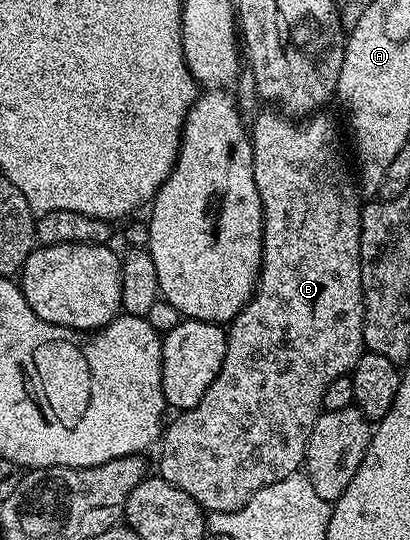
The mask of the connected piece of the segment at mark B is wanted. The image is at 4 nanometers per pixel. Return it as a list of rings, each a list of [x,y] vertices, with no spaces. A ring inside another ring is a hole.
[[[279,111],[262,112],[250,124],[254,186],[258,186],[264,207],[260,279],[252,299],[230,322],[226,358],[214,382],[198,406],[173,415],[176,417],[171,417],[162,432],[164,449],[158,475],[178,490],[186,490],[208,512],[238,510],[262,486],[301,471],[308,439],[324,411],[326,386],[334,378],[349,375],[365,351],[360,273],[362,200],[353,173],[348,173],[336,145],[336,124],[325,114],[289,118]]]

